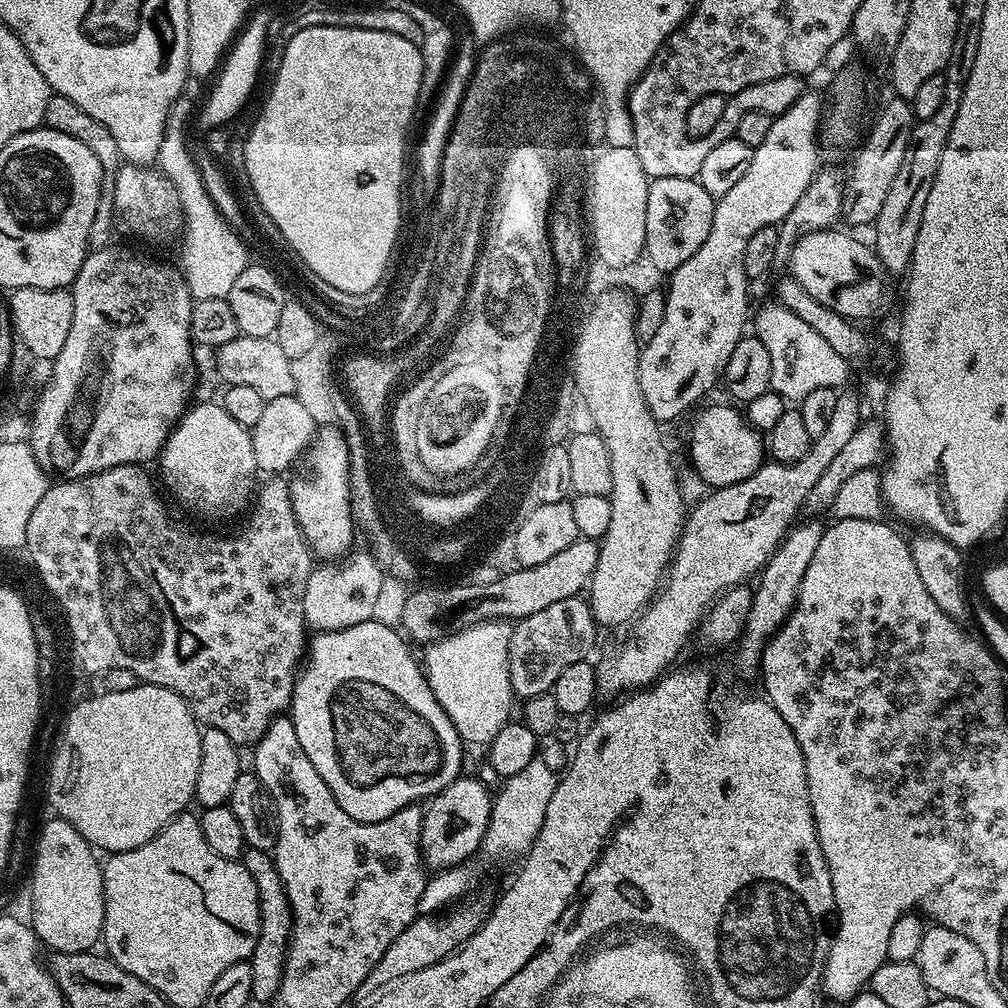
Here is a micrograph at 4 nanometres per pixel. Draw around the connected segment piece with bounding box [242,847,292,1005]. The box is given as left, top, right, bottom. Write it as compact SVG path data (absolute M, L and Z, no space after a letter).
M245 847L242 863L246 866L246 870L250 870L250 878L254 878L254 886L258 886L260 907L260 933L250 957L252 998L257 1005L259 1003L267 1005L276 996L284 973L284 958L288 955L288 940L292 936L292 907L280 881L273 857L269 853L257 848Z

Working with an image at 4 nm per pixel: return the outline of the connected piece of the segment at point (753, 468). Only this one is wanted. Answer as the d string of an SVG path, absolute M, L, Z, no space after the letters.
M728 404L701 407L696 425L688 432L688 456L692 459L692 468L712 490L746 482L750 474L757 472L766 463L765 437L748 423L747 415L741 409L739 412L731 408L736 406Z

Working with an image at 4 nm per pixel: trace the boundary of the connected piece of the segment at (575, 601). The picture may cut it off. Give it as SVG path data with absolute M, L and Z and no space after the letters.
M575 596L562 598L562 602L554 602L546 606L546 610L538 610L538 614L530 614L530 618L515 621L508 647L508 669L510 670L510 686L517 697L543 696L551 693L554 682L566 666L574 666L574 662L585 659L596 640L598 625L592 616L587 599Z

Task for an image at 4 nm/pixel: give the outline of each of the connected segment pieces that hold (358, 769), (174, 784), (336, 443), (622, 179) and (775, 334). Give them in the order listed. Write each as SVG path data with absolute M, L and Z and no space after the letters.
M373 618L358 626L350 626L342 630L316 632L306 649L306 659L299 669L292 695L290 719L294 726L294 734L298 734L298 742L302 742L302 750L306 750L306 758L310 758L322 782L330 786L330 794L334 794L338 806L342 806L342 810L346 810L346 814L350 814L350 818L358 822L382 822L382 818L390 818L390 814L398 814L398 810L408 808L411 804L427 801L437 796L446 786L453 784L462 772L460 768L462 741L458 730L454 730L446 710L442 710L438 698L434 698L434 690L430 690L428 677L424 674L421 661L417 657L415 660L411 650L408 649L409 641L395 627L393 628L388 624L383 624L380 618Z
M142 682L134 690L101 691L99 695L89 695L80 703L73 705L68 712L70 714L68 721L64 724L64 733L60 736L60 745L57 746L56 753L52 756L52 765L48 768L48 800L52 803L53 810L56 811L53 813L59 819L70 822L70 826L74 826L74 830L78 830L78 834L82 834L82 838L86 838L93 849L101 853L104 851L104 854L111 854L134 850L142 846L142 842L150 842L150 838L157 836L174 817L179 816L189 807L188 803L190 805L193 803L202 758L202 742L200 741L202 728L188 708L188 703L172 688Z
M333 424L323 425L317 429L312 443L297 461L289 479L296 523L309 548L322 560L341 559L351 551L355 541L347 484L348 450L340 429Z
M605 147L604 153L597 155L596 188L591 199L593 203L593 220L597 224L596 237L591 247L597 254L608 259L609 266L620 268L629 266L644 255L646 242L646 194L650 177L642 170L638 162L635 147Z
M769 302L752 316L752 332L763 346L769 351L771 364L770 390L776 392L788 402L804 400L806 394L816 389L840 388L848 378L849 361L844 360L840 354L835 353L828 343L816 333L802 318L786 310L780 304Z

